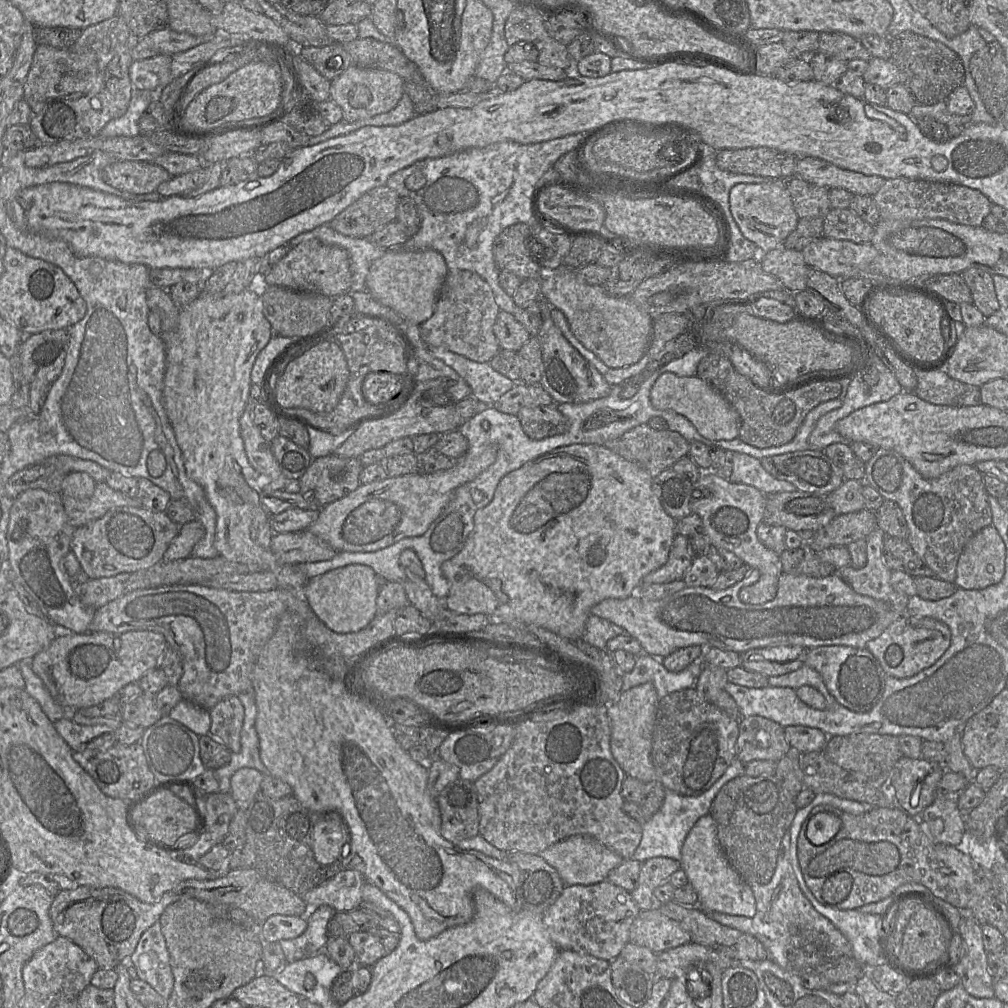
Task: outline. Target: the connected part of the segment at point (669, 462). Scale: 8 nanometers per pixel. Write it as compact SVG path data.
M648 424L634 427L620 439L634 456L634 461L644 467L653 478L671 468L680 458L689 455L690 443L681 434L671 430L656 430Z

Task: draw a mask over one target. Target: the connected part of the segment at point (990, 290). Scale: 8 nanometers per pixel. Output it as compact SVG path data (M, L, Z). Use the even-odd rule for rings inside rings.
M969 267L961 273L969 287L973 304L987 318L999 309L993 275L987 270L977 267Z

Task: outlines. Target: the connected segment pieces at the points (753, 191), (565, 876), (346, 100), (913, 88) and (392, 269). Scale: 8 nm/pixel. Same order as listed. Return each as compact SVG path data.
M785 181L736 184L729 192L729 204L741 233L759 247L760 254L781 245L799 221Z
M574 835L563 839L542 851L540 856L556 869L567 886L592 885L607 880L610 871L624 861L620 855L587 835Z
M355 64L333 79L330 87L330 99L341 108L342 121L345 122L355 122L389 112L398 104L403 94L404 81L397 74Z
M910 31L890 39L890 61L898 69L901 84L908 89L914 105L930 106L947 101L957 88L964 85L964 64L958 54L944 44Z
M389 249L371 264L366 291L379 303L394 310L406 324L421 325L433 315L448 271L443 256L435 250Z

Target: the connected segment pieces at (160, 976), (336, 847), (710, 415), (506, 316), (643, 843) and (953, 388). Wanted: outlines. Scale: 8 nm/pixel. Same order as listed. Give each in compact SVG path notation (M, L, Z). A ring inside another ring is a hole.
M159 921L142 934L129 961L136 968L139 979L147 982L164 999L169 998L174 986L174 977Z
M321 816L314 825L312 851L321 864L336 861L348 842L348 830L335 818Z
M663 373L650 391L652 406L658 410L672 410L686 417L697 431L709 440L733 440L738 437L741 417L716 389L698 376L678 376Z
M502 310L494 324L494 333L501 349L516 353L531 338L529 332L512 314Z
M735 757L724 774L699 796L682 796L665 789L665 799L661 808L642 823L642 838L632 858L641 863L654 857L666 857L680 862L682 846L696 821L710 813L711 804L721 787L743 774L744 764Z
M915 369L917 386L914 393L929 403L935 405L958 405L959 397L970 389L970 385L951 378L945 369L922 371Z

